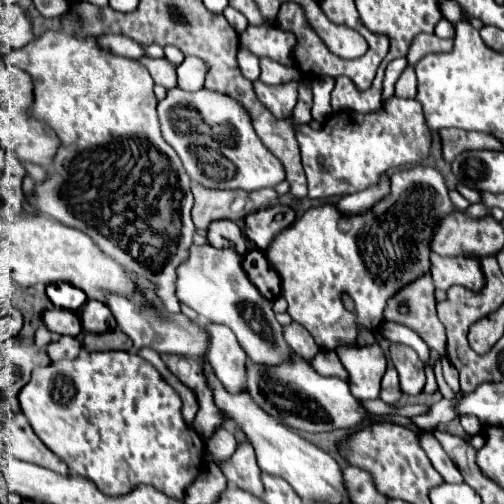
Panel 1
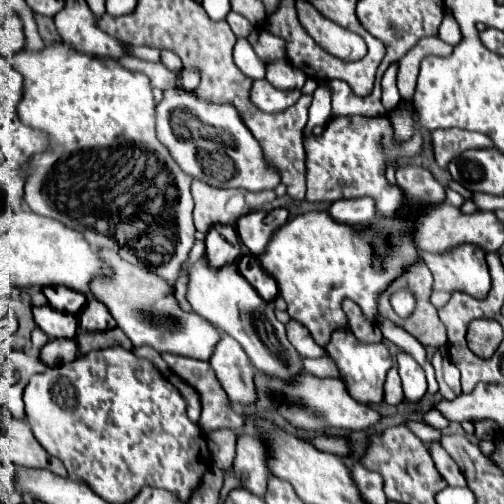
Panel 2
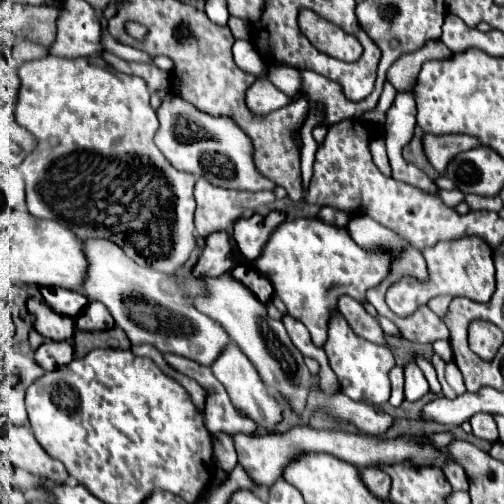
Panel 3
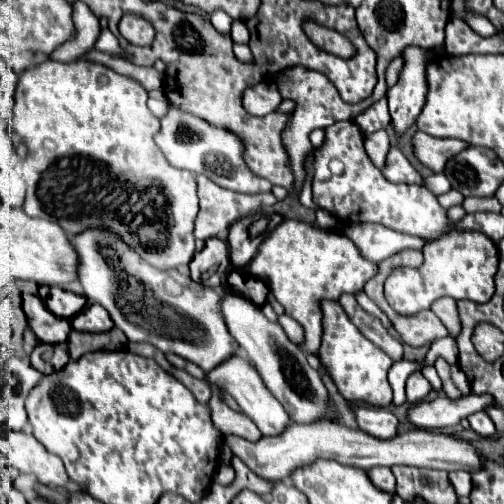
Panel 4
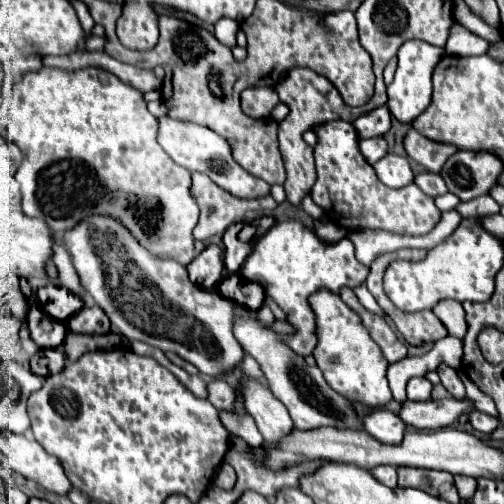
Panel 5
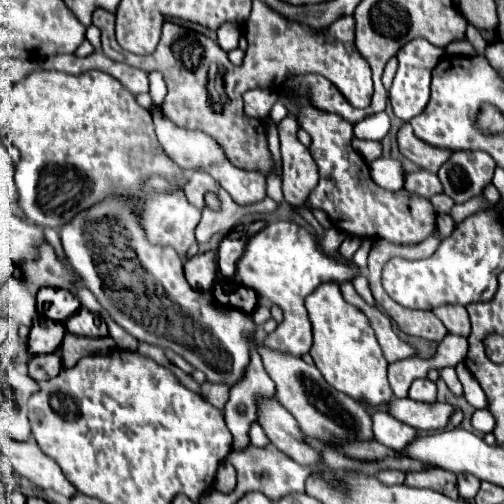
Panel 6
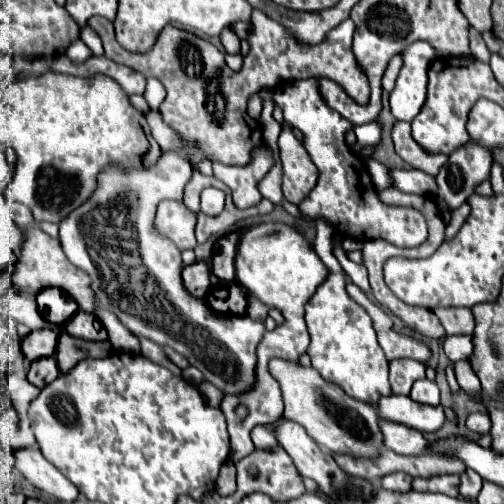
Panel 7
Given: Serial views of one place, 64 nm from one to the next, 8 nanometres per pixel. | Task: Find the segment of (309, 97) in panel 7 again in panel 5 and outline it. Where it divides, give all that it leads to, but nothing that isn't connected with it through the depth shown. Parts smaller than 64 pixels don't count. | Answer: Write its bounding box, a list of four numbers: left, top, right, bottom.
[240,88,440,236]

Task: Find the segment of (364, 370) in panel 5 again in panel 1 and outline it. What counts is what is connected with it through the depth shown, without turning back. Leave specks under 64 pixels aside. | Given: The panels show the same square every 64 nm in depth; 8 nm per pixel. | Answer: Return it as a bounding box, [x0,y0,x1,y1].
[336,344,388,400]

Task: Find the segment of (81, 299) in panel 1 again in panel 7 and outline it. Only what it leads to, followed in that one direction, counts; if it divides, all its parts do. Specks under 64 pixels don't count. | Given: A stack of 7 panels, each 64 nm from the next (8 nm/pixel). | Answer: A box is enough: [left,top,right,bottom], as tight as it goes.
[38,288,78,326]

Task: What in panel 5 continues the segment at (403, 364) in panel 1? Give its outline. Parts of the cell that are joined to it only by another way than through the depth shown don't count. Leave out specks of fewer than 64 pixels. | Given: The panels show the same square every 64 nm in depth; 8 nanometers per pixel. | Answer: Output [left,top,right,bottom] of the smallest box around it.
[408,378,432,402]

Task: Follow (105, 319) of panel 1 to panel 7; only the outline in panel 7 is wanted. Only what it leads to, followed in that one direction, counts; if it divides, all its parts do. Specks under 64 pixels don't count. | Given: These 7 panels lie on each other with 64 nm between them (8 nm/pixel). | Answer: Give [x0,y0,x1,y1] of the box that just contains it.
[64,312,106,342]

